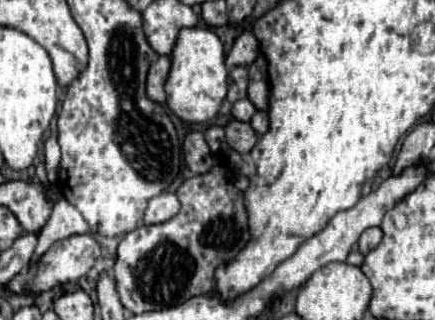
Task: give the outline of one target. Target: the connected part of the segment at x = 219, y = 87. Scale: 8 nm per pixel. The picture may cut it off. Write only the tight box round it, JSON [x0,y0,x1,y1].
[164,27,228,123]

